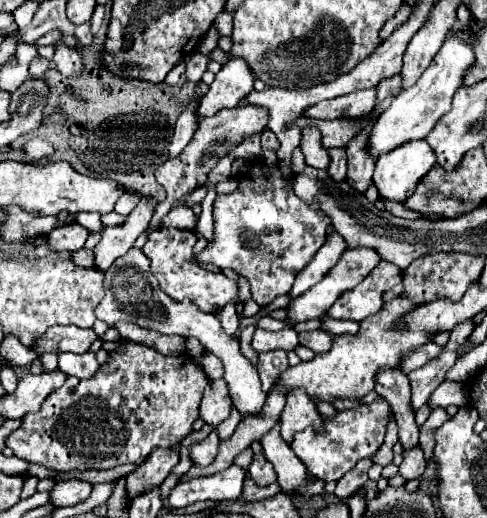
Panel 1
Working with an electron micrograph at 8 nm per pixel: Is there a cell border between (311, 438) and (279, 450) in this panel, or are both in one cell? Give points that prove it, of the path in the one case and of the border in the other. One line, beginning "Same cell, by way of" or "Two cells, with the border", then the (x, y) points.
Two cells, with the border (289, 443), (294, 454), (307, 468), (309, 475), (313, 479), (323, 480), (325, 483)

